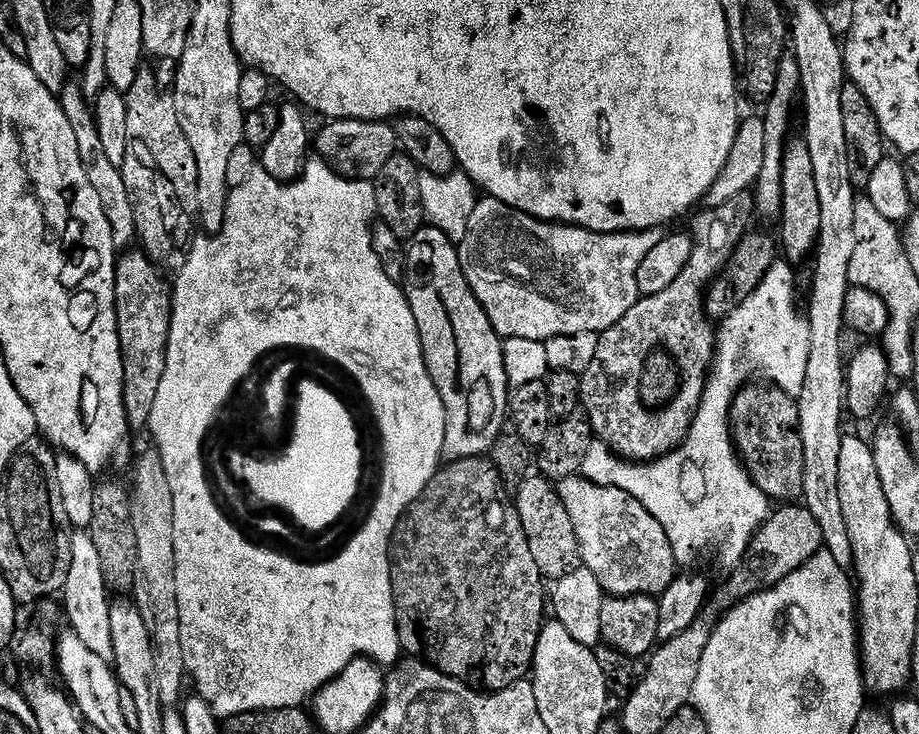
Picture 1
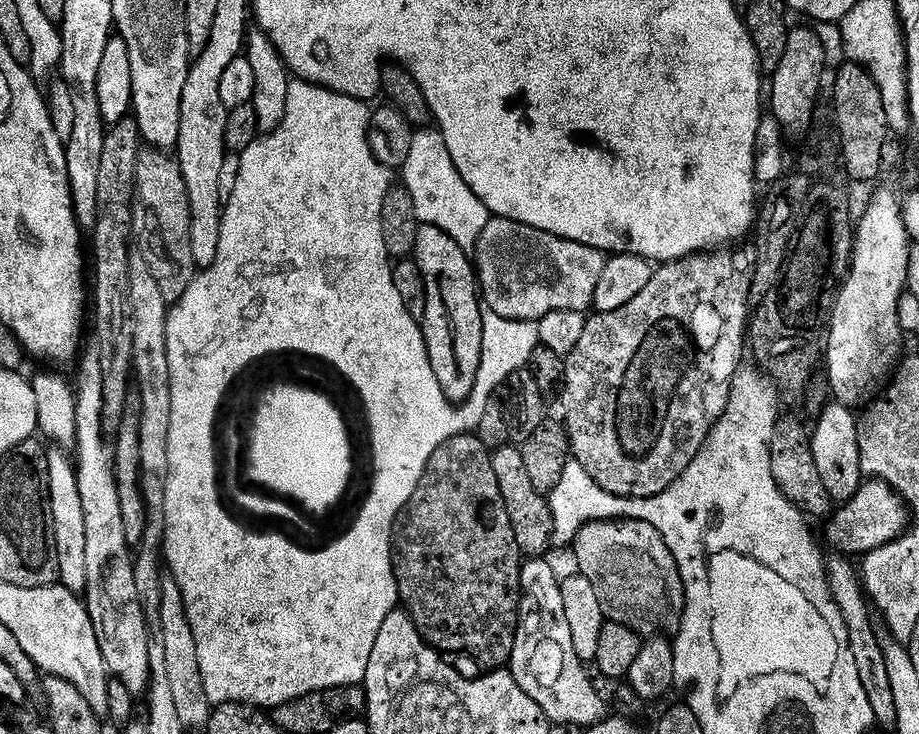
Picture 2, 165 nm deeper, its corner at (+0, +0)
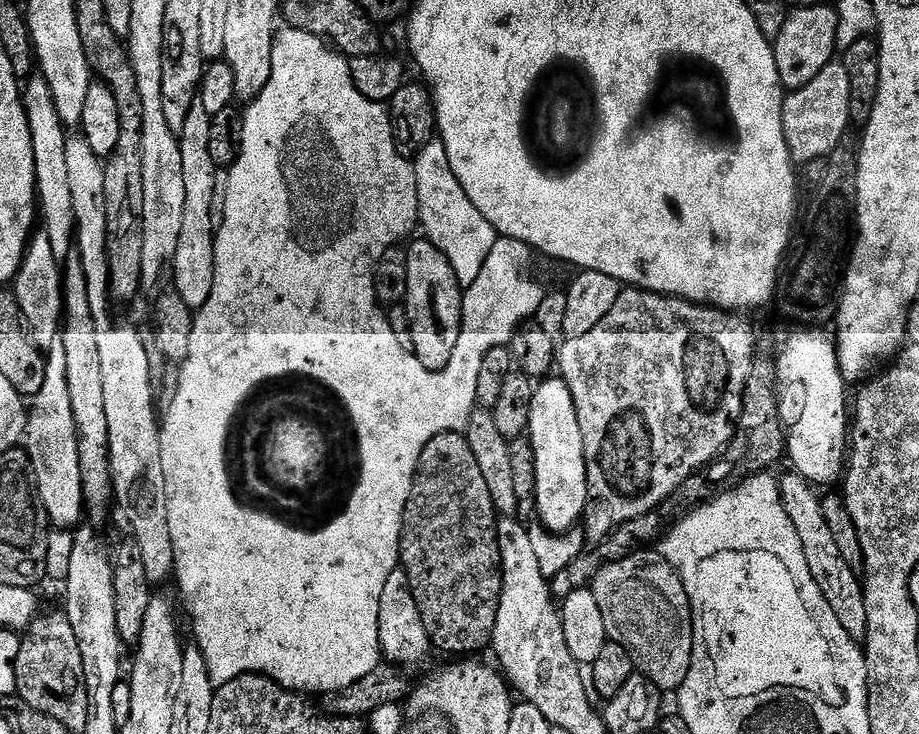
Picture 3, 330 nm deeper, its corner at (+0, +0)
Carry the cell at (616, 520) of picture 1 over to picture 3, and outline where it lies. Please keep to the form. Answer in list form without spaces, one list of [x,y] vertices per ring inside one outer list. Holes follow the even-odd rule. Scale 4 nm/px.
[[[637,550],[631,552],[626,558],[612,560],[603,565],[590,587],[594,598],[598,598],[602,618],[606,621],[606,634],[609,641],[627,650],[635,659],[636,672],[645,676],[650,682],[654,682],[654,686],[658,686],[661,693],[675,693],[682,686],[692,661],[694,650],[692,607],[680,573],[670,567],[659,551],[648,551]]]

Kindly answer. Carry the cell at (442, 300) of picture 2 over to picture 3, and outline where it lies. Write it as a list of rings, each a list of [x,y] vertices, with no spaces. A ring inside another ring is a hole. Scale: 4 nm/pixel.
[[[426,238],[419,239],[413,239],[413,244],[406,248],[408,277],[403,307],[408,310],[418,362],[422,362],[426,370],[440,372],[448,365],[450,358],[454,358],[454,346],[458,346],[458,334],[462,330],[464,317],[465,289],[461,288],[454,274],[454,266],[450,266],[450,258],[446,258],[446,254],[442,254],[442,250],[438,250],[438,246]]]

